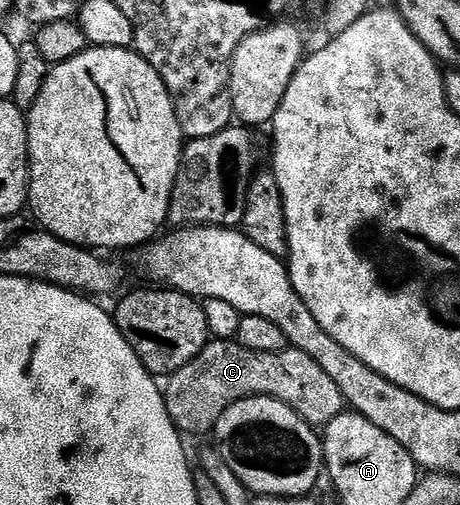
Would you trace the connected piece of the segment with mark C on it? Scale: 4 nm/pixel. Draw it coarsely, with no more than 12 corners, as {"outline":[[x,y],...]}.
{"outline":[[211,339],[165,381],[178,431],[213,433],[236,402],[271,396],[309,423],[344,411],[308,354]]}

